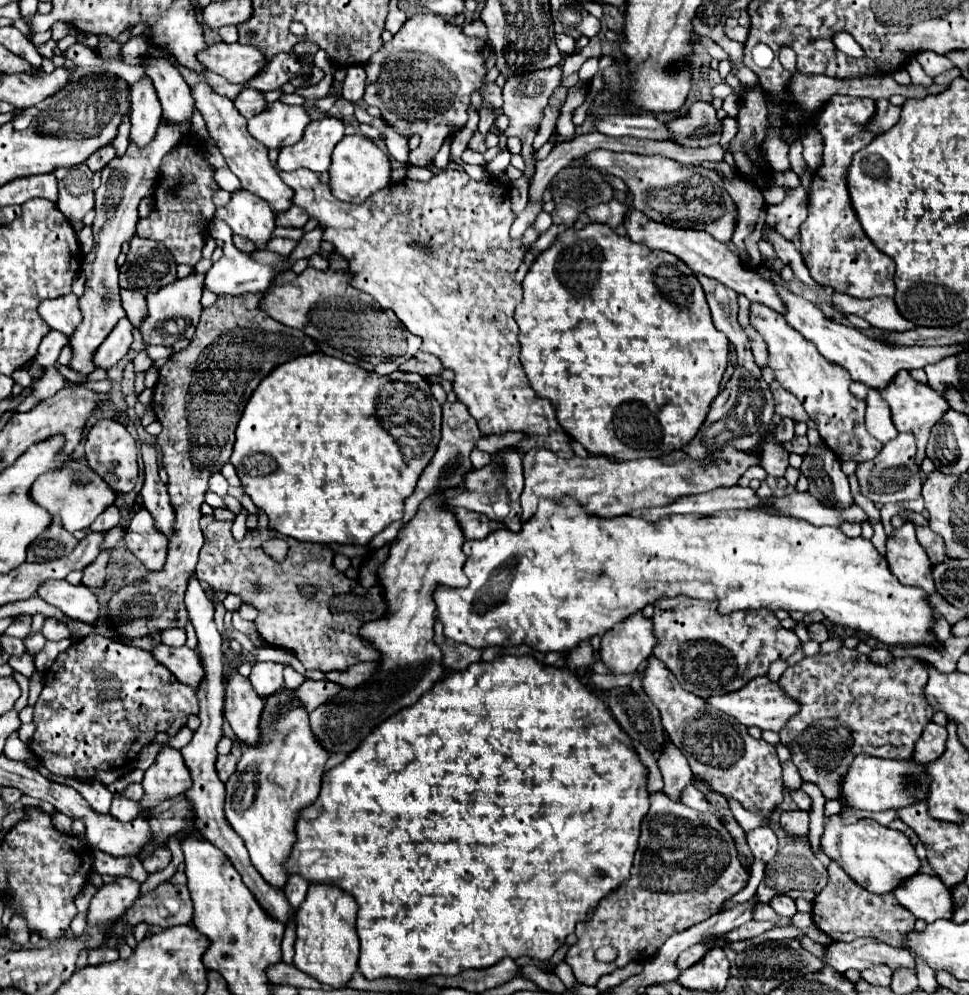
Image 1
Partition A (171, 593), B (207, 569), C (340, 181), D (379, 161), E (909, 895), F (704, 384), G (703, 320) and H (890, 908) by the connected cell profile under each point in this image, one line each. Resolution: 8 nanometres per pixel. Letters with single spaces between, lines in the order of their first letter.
A
B
C D
E
F G
H

